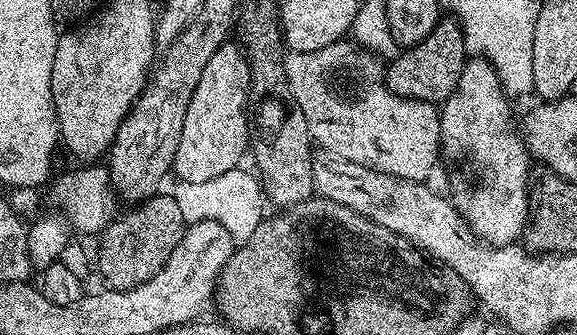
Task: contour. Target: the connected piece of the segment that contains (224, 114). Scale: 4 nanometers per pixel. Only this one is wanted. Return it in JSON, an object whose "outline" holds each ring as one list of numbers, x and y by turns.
{"outline":[[235,44,217,48,209,64,205,64,201,84,197,84,197,92,193,92,193,100,189,100,189,112,185,112,185,128,181,128,181,144,177,144,173,167,178,181,200,183,212,180,243,162,243,153,249,150,250,92,249,64,242,49]]}

